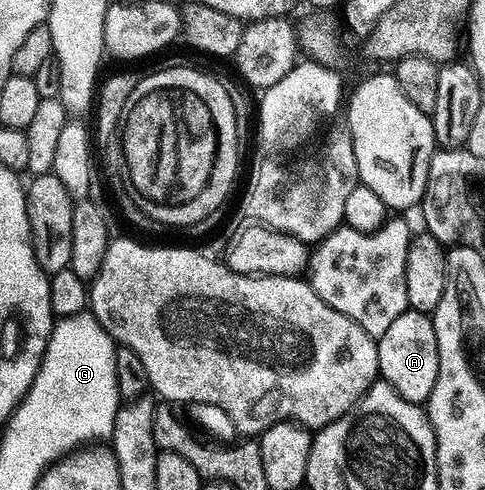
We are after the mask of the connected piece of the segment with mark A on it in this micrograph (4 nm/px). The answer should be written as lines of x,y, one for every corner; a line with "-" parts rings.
408,308
405,313
393,320
389,332
378,339
379,373
405,400
416,404
426,403
437,384
439,372
439,352
434,321
428,315

